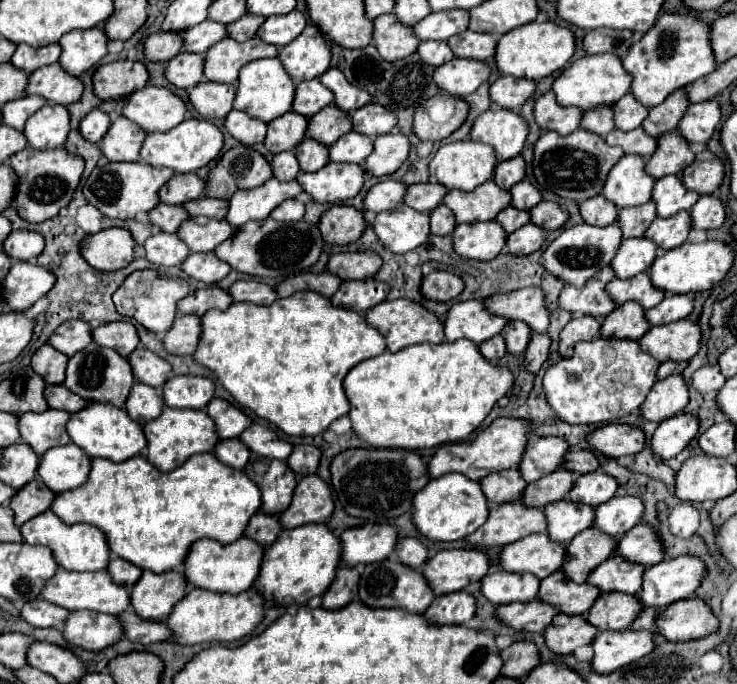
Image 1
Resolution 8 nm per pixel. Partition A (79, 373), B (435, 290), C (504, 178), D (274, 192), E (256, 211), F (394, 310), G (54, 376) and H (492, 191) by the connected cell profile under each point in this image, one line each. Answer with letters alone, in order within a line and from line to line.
A
B
C
D E
F
G
H

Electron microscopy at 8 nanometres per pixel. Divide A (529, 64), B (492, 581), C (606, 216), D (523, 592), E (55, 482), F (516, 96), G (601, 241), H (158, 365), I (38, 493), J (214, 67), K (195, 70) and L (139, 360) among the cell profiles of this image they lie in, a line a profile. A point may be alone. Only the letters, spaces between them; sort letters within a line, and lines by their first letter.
A
B D
C
E
F
G
H L
I
J
K

